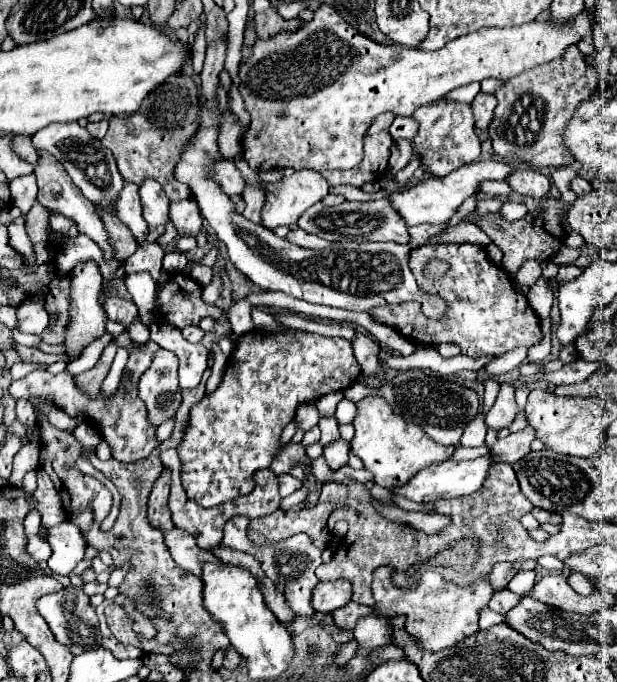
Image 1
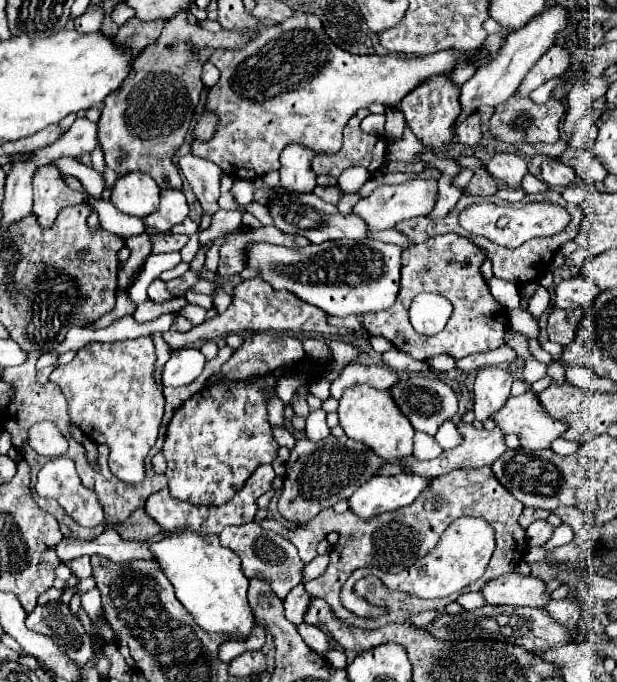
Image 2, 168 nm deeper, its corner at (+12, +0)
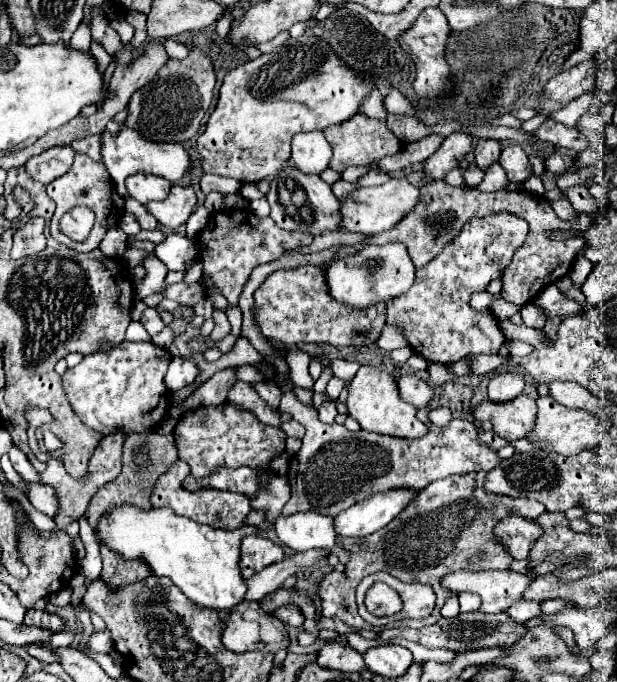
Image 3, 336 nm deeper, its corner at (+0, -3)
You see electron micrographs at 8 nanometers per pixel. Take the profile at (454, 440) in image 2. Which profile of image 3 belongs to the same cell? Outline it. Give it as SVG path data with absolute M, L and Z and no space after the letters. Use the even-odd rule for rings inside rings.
M438 408L438 410L430 410L428 418L430 418L436 426L446 428L446 426L450 426L450 422L452 422L452 412L450 412L450 408Z

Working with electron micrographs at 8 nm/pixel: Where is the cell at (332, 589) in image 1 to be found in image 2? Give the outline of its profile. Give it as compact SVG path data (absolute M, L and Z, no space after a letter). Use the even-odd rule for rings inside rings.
M298 585L294 587L288 597L284 599L284 615L290 623L294 625L300 625L304 621L304 613L306 613L306 607L310 603L310 595L304 591L304 585Z

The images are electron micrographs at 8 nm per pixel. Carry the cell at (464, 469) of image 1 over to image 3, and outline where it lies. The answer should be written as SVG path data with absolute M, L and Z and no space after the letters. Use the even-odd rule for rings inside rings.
M390 488L356 502L352 508L336 516L336 534L342 536L368 536L392 522L406 506L414 502L418 490Z

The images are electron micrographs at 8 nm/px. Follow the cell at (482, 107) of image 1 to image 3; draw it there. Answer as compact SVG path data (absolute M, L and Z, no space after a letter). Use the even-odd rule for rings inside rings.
M480 138L474 146L474 156L476 156L476 164L482 170L490 168L500 158L500 142L492 138Z

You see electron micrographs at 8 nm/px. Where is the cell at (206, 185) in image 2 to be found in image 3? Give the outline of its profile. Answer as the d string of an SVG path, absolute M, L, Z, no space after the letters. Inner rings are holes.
M120 128L118 136L112 136L108 130L102 134L102 156L104 164L116 184L116 190L120 196L124 196L124 180L126 176L134 172L150 172L168 178L172 184L178 182L184 174L190 172L190 154L184 150L182 144L156 144L144 140L136 130L130 128Z

